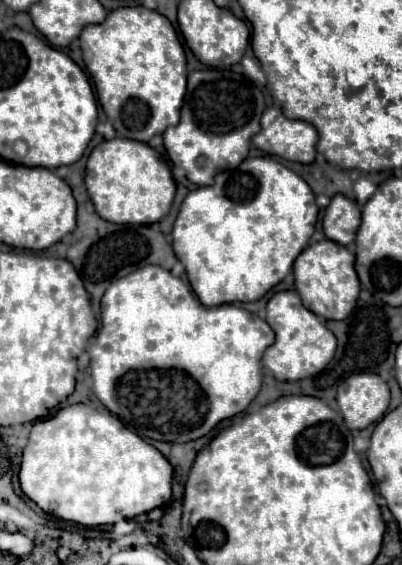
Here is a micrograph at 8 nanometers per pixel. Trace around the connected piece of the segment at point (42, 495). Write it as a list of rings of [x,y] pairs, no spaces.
[[[73,404],[33,424],[23,450],[19,484],[43,512],[83,526],[115,524],[171,500],[173,468],[167,458],[125,428],[113,414]]]

